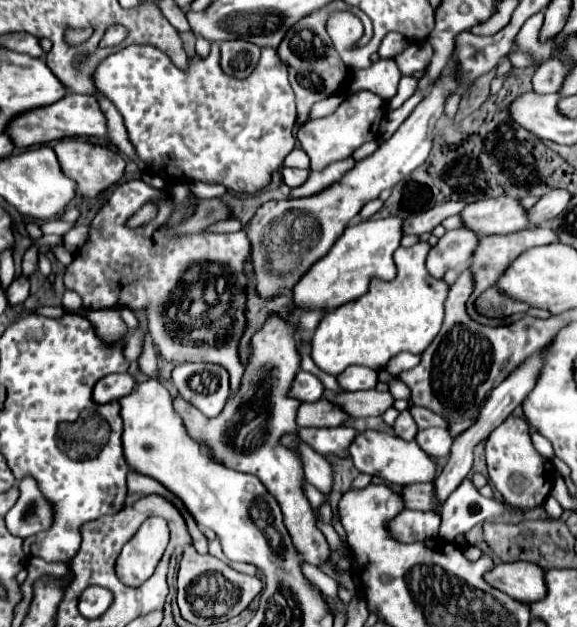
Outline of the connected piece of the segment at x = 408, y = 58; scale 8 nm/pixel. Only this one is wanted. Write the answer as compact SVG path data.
M419 42L419 44L411 44L407 50L401 52L401 56L395 56L395 62L401 70L403 76L409 76L413 72L421 72L429 66L433 56L433 46L429 42Z

